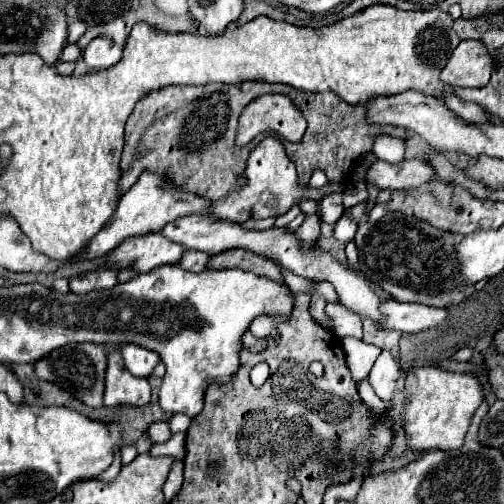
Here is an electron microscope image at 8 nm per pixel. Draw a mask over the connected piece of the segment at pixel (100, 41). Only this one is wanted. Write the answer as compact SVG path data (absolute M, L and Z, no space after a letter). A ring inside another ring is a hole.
M99 36L83 50L83 60L91 70L107 70L121 60L121 54L123 46L115 44L111 38Z

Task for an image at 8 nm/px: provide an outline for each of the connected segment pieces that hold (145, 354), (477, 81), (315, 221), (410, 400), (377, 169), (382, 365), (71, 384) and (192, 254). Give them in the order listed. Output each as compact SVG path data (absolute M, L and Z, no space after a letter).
M121 344L119 348L123 352L125 366L131 374L135 374L139 378L151 376L153 368L159 362L159 356L155 352L151 352L147 348L141 348L141 346L135 346L135 344Z
M463 40L451 54L439 78L443 84L459 88L483 88L489 84L491 72L493 62L487 48L477 40Z
M315 214L305 216L303 224L295 230L295 234L299 236L299 240L303 240L303 244L315 244L315 240L319 236L319 224L321 224L321 220Z
M423 366L405 378L405 432L413 450L455 450L463 444L471 416L485 400L483 386L473 374Z
M403 160L401 164L387 164L375 162L369 172L367 180L375 182L381 190L411 190L433 180L433 166L427 160Z
M383 350L381 356L375 360L371 372L369 372L369 380L371 380L377 396L379 396L383 402L393 400L399 378L401 378L401 368L399 368L399 364L397 364L395 358L391 356L391 352Z
M81 342L81 344L67 344L63 348L57 348L55 352L49 352L43 356L43 360L37 360L33 364L37 378L47 380L63 388L65 392L71 392L75 398L85 402L87 406L103 406L103 372L105 372L105 352L103 346Z
M187 250L179 262L185 270L191 270L191 272L203 272L207 270L207 264L209 264L209 254L205 252L197 252L197 250Z

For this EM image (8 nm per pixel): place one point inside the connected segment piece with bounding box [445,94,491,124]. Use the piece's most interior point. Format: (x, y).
(474, 113)

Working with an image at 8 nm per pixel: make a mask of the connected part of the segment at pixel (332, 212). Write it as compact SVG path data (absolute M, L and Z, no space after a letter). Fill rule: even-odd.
M335 192L335 194L327 194L321 200L321 208L323 208L323 222L327 224L335 224L337 218L343 214L343 202L341 202L343 194Z

